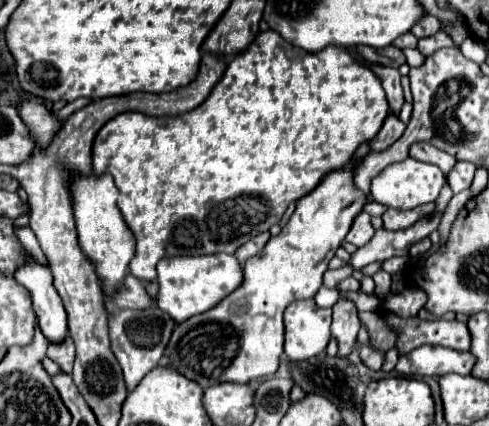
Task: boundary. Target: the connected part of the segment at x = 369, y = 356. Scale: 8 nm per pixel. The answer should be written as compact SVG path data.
M364 344L360 348L360 356L362 356L362 362L370 368L370 370L380 370L382 364L384 364L384 352L382 350L376 350L374 346L370 344Z

